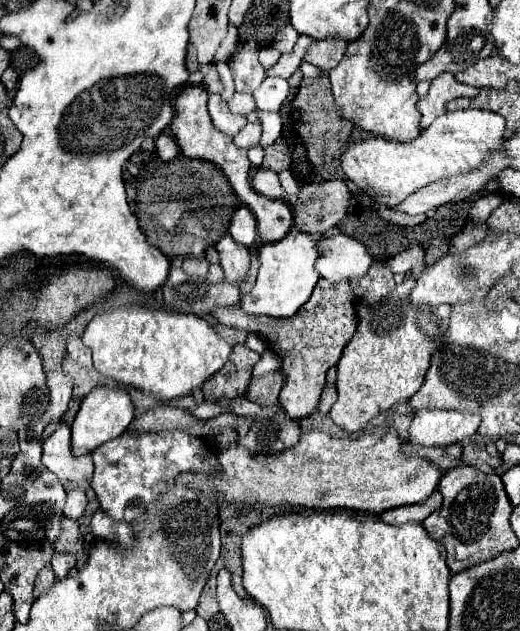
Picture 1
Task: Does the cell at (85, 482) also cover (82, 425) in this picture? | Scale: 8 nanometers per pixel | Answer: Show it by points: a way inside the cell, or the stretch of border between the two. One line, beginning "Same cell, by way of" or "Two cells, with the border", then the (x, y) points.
Two cells, with the border (71, 427), (72, 453), (76, 457), (91, 454)

